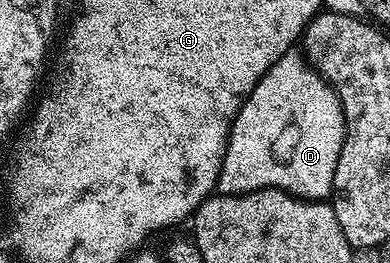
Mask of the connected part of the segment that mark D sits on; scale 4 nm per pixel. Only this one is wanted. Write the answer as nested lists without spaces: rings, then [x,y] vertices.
[[[301,51],[285,52],[267,70],[264,78],[256,82],[252,94],[240,106],[230,137],[226,140],[226,153],[218,175],[217,191],[224,196],[240,196],[262,188],[278,188],[300,200],[325,201],[334,190],[336,162],[346,137],[346,115],[334,88],[311,66]]]

